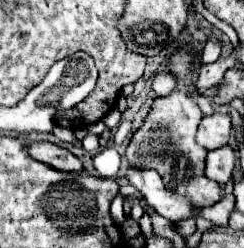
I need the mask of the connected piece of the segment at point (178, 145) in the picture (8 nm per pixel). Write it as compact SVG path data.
M179 49L171 57L169 67L171 67L171 73L177 77L179 87L171 95L159 97L153 103L145 123L135 131L135 135L127 147L127 159L129 159L129 165L155 169L163 177L163 183L169 191L187 197L191 201L193 209L203 209L203 207L214 205L221 199L221 185L217 181L211 181L205 177L207 149L197 145L197 141L195 141L195 133L197 133L203 113L187 97L187 91L197 91L193 81L189 81L189 77L193 77L193 73L201 67L201 57L195 53L189 53L187 49Z

